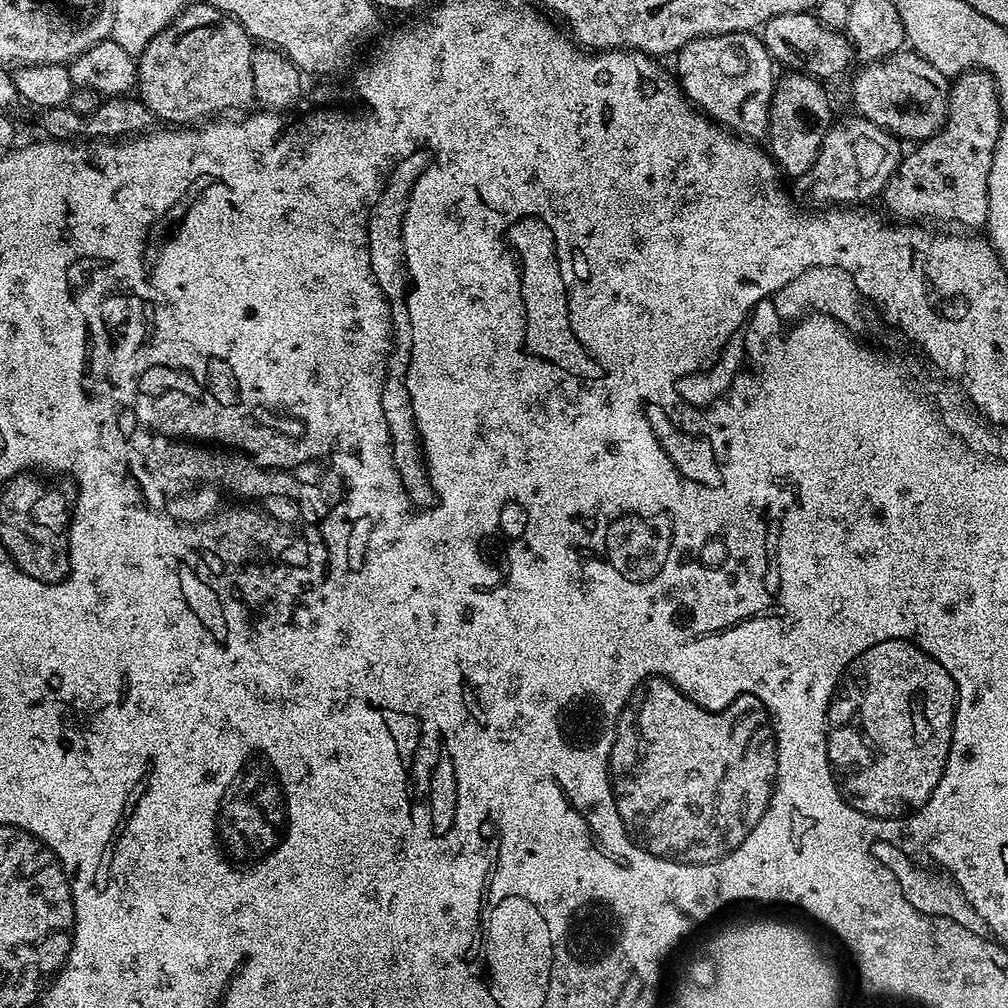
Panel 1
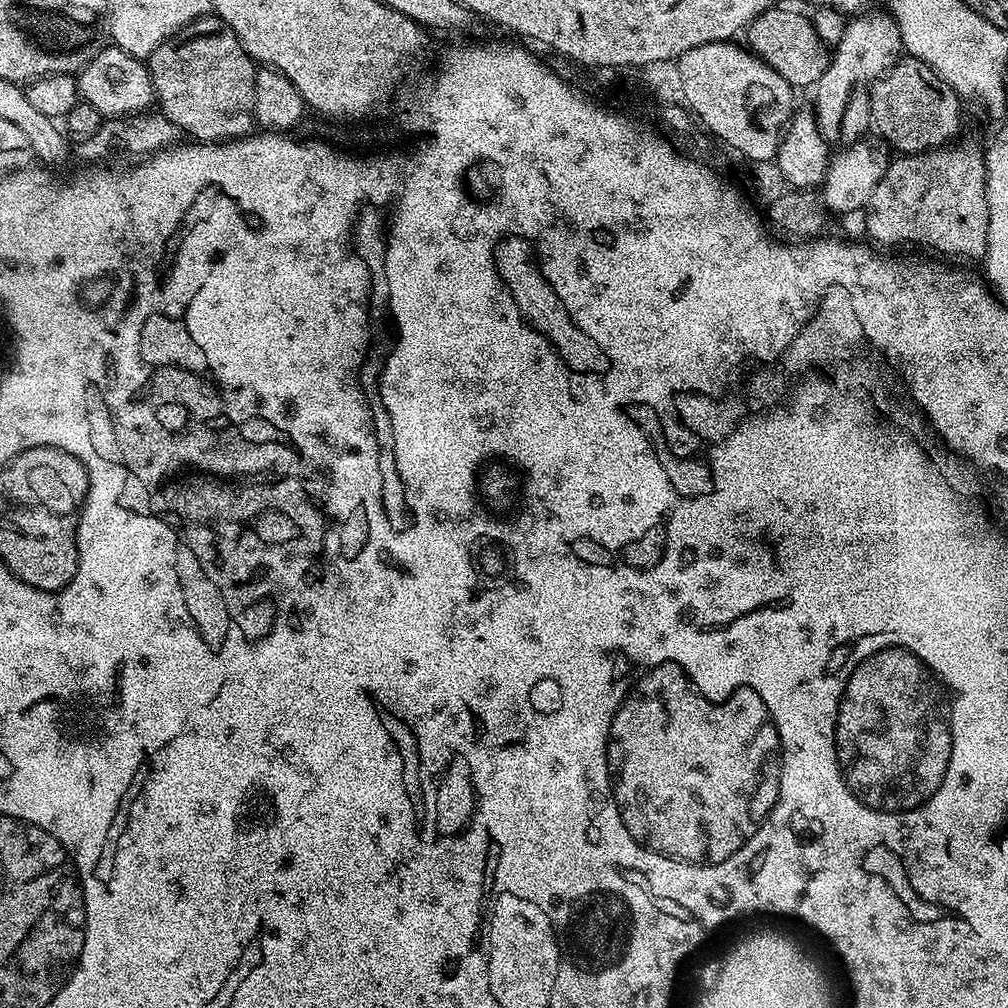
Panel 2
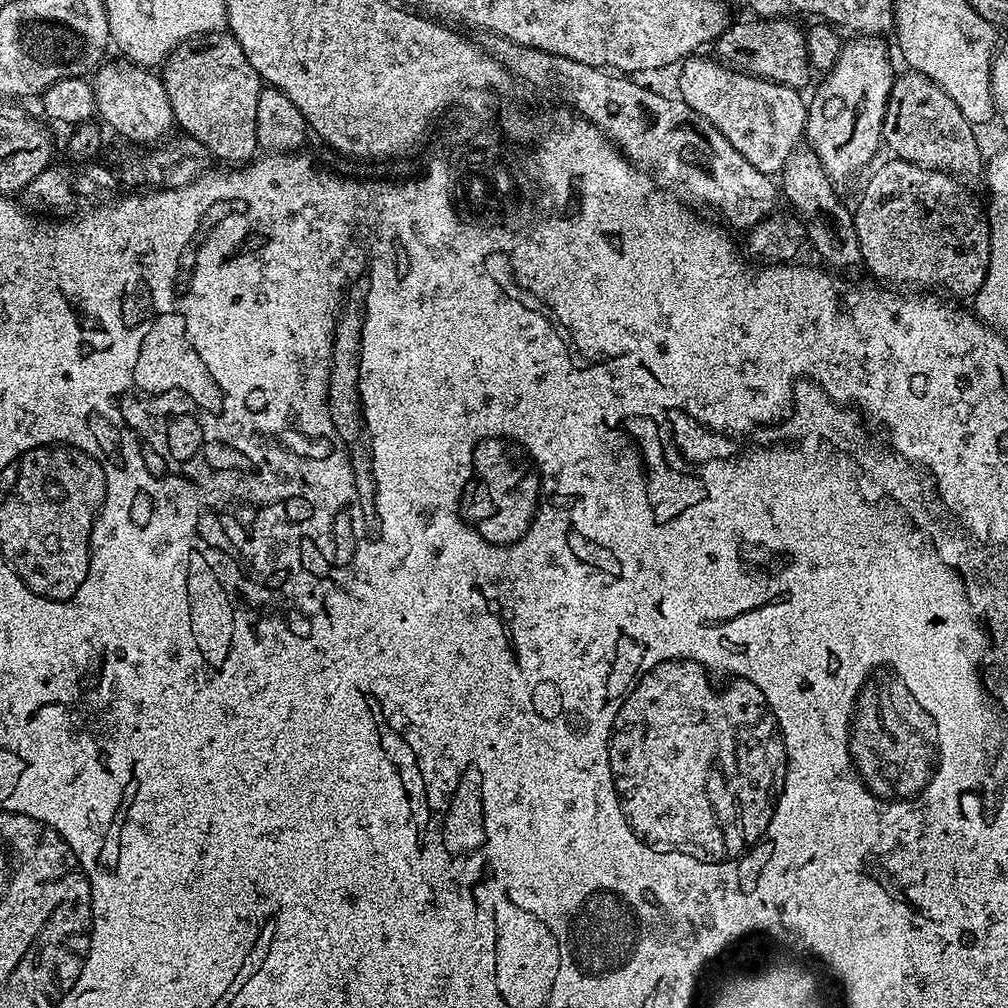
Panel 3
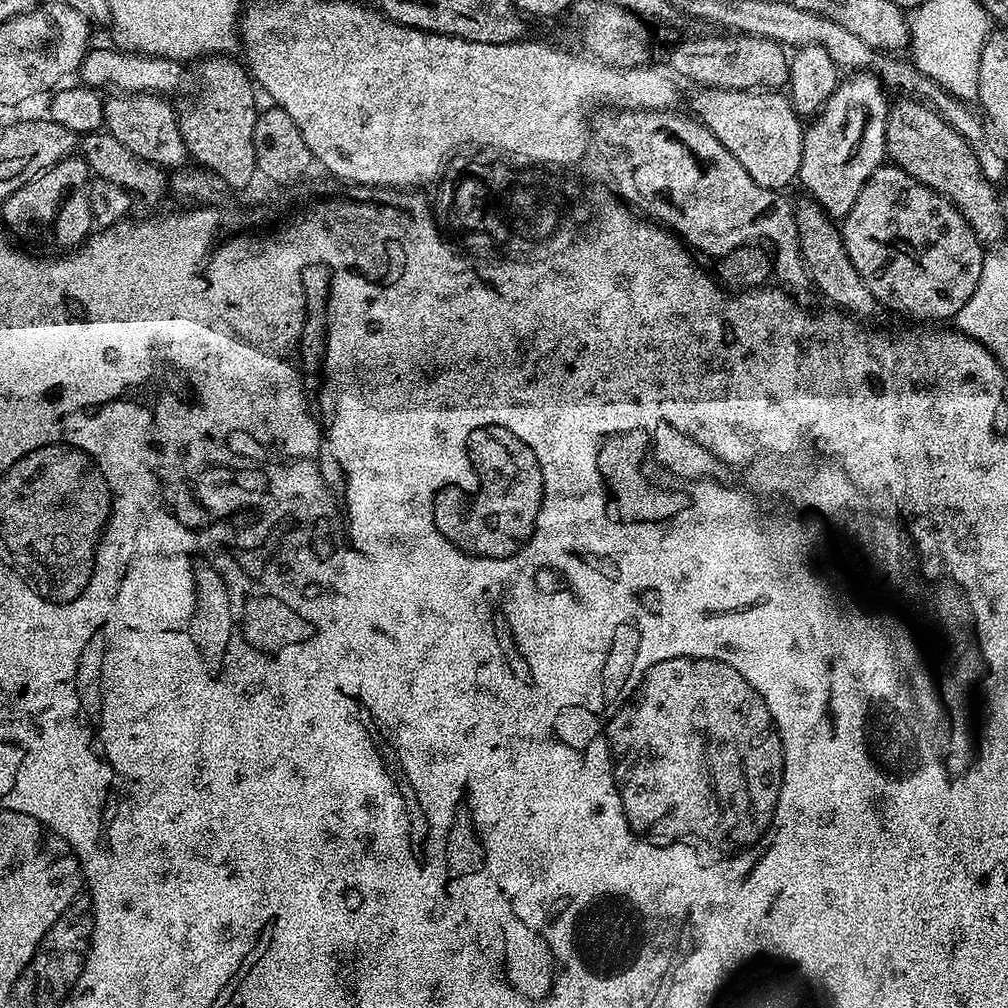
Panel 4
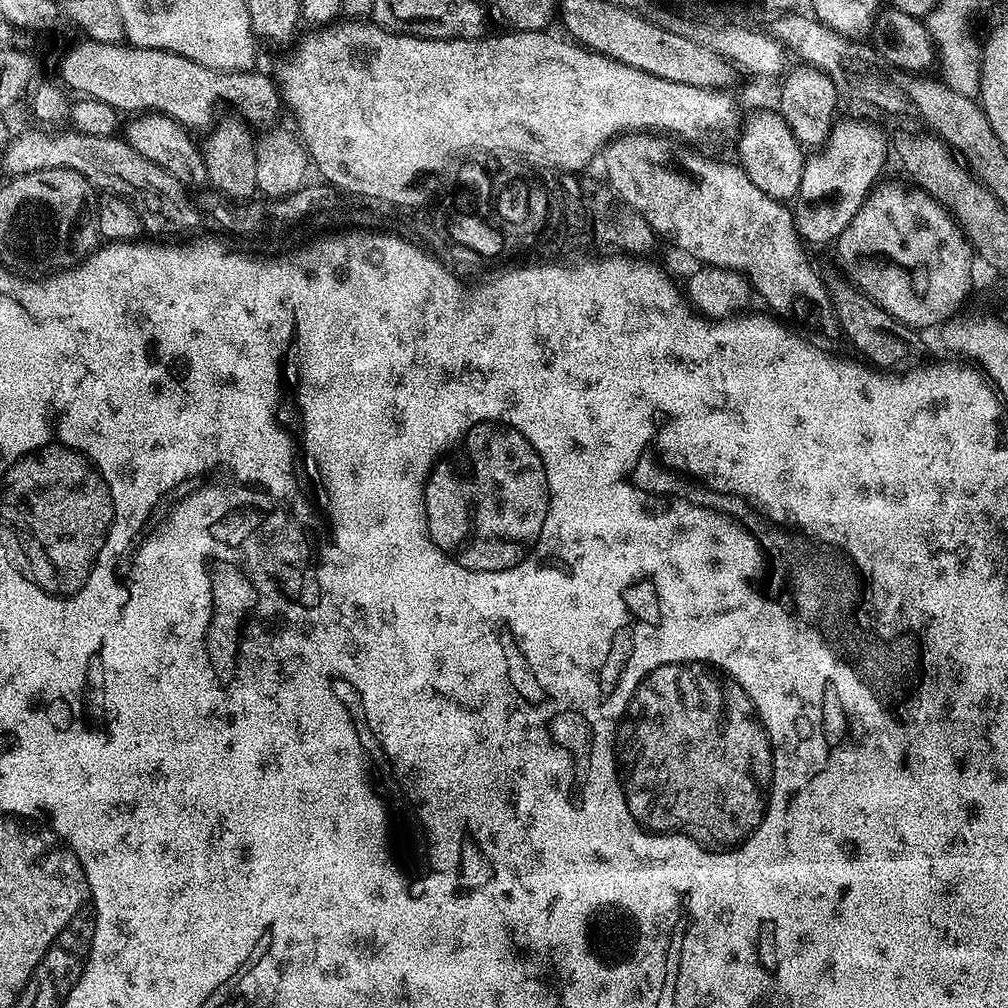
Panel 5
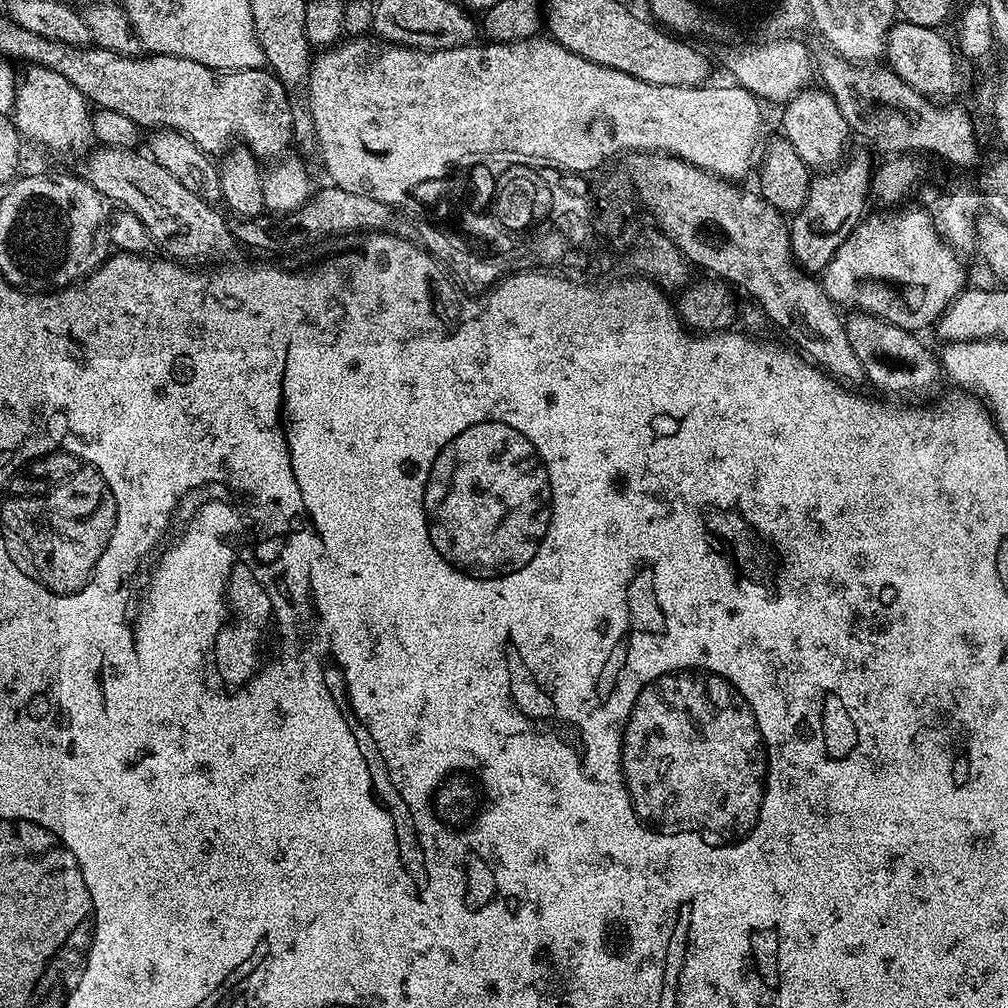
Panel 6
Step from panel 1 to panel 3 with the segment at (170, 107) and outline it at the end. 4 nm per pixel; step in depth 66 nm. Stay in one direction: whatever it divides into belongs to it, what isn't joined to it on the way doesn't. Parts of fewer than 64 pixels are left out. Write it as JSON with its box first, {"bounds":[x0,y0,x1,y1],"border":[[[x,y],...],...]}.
{"bounds":[162,32,262,166],"border":[[[208,32],[178,45],[162,65],[162,79],[166,94],[170,94],[173,121],[210,155],[225,160],[228,166],[243,166],[257,155],[256,119],[262,81],[231,32]]]}

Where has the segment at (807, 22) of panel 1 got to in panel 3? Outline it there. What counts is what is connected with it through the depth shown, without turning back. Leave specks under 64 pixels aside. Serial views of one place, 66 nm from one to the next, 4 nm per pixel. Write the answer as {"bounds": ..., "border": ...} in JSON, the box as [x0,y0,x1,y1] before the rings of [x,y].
{"bounds":[714,18,810,89],"border":[[[747,18],[741,24],[729,23],[728,29],[714,42],[715,59],[728,67],[744,72],[747,76],[761,76],[775,84],[785,84],[788,88],[803,89],[808,80],[810,65],[807,54],[805,29],[791,24],[791,19]]]}

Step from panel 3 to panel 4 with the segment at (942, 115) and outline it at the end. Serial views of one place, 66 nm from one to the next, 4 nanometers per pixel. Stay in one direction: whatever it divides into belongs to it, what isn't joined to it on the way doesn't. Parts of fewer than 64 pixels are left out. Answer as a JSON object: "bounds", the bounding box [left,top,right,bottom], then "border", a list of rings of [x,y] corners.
{"bounds":[886,98,1005,246],"border":[[[900,98],[889,107],[886,152],[895,167],[906,170],[915,180],[921,180],[951,201],[970,222],[981,244],[996,246],[1005,239],[1004,208],[996,197],[997,185],[984,177],[976,148],[923,99]]]}

